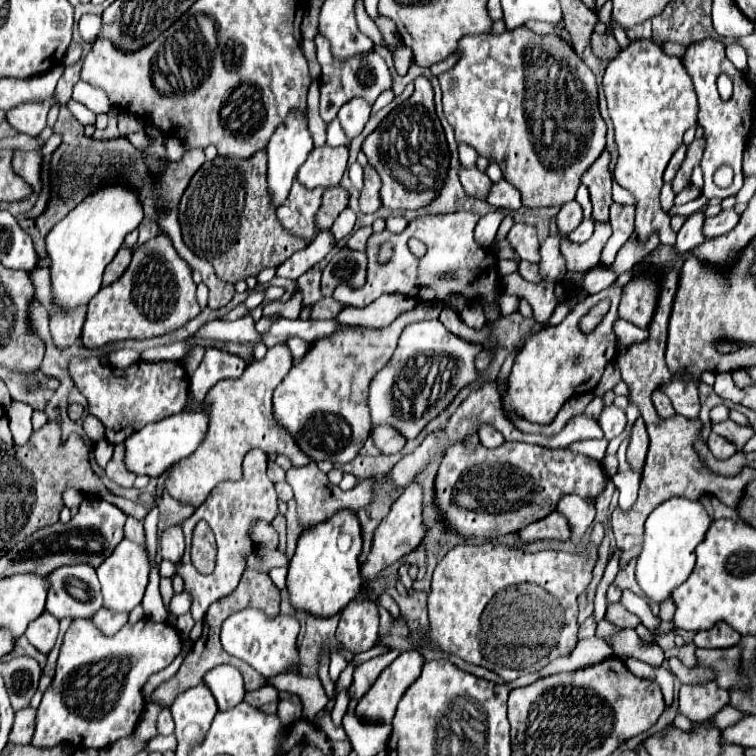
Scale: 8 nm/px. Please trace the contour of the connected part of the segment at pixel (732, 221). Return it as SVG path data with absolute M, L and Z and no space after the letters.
M722 210L718 216L706 218L706 222L704 222L704 236L706 238L722 236L722 234L730 232L738 224L738 220L740 220L740 216L734 210Z

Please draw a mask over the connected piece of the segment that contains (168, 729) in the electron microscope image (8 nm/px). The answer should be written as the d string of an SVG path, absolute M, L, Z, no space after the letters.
M166 708L158 714L156 726L158 726L158 734L162 734L162 736L168 736L168 734L174 732L174 720L172 720L172 716L170 716L170 712Z

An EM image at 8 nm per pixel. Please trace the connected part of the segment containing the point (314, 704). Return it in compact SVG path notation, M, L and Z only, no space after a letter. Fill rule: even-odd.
M280 674L276 678L268 678L268 684L278 688L278 690L286 690L286 692L296 694L304 704L304 720L310 720L310 722L314 722L316 714L329 701L320 680L316 676L304 678L300 674Z

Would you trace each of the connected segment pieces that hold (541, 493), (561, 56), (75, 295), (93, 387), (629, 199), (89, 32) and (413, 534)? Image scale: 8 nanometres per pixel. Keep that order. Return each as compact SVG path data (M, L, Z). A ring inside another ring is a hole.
M452 444L436 476L436 502L450 530L466 536L498 538L514 534L556 510L564 494L596 500L606 488L606 474L598 460L568 448L548 450L530 444L486 448L482 444Z
M524 26L498 36L464 36L458 48L462 50L460 62L438 78L444 116L454 128L456 142L464 142L480 156L496 162L502 168L502 178L518 188L526 208L558 206L574 200L582 174L606 146L606 122L598 110L596 76L592 70L562 38L540 36ZM574 128L580 128L580 132L576 134Z
M114 184L86 196L82 204L78 204L60 224L52 228L46 238L46 250L52 260L50 274L54 302L60 308L76 308L90 302L90 298L100 290L104 268L124 244L124 238L140 226L142 218L144 212L138 196L134 196L130 188Z
M70 358L68 374L80 394L88 400L88 414L104 424L104 438L116 446L124 436L146 424L182 412L188 400L188 374L178 362L134 362L128 368L102 364L100 358Z
M613 178L613 186L612 186L612 198L613 201L622 205L636 205L636 201L633 195L620 187L620 185Z
M92 14L84 15L77 24L80 35L85 41L95 41L100 33L101 25L101 17Z
M418 482L410 484L400 498L394 502L394 506L390 508L388 516L382 520L382 524L376 528L374 534L374 544L372 544L372 552L366 560L366 564L362 566L362 576L364 580L376 580L376 576L388 568L390 564L398 562L402 556L410 554L412 550L416 550L420 546L420 542L426 536L426 524L422 520L422 486Z

